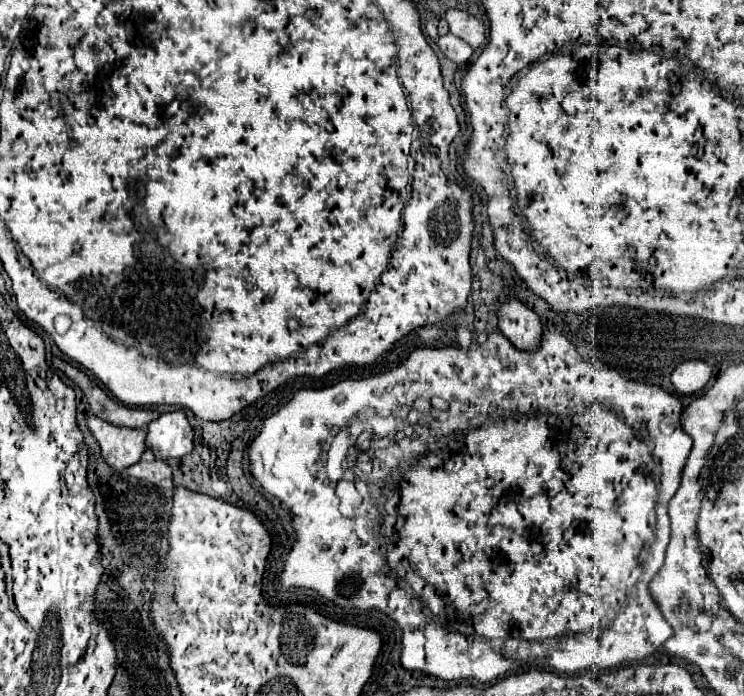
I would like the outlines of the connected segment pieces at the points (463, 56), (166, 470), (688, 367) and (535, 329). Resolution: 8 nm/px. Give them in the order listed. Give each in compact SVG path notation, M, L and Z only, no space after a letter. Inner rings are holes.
M454 34L440 36L440 38L438 38L438 46L440 46L440 50L442 50L452 62L456 62L456 64L464 64L464 62L472 56L472 52L474 52L464 40L456 38Z
M140 460L128 468L128 474L138 480L146 480L158 488L170 488L170 490L174 488L172 468L164 460L152 460L152 462Z
M690 360L690 362L680 364L672 372L670 382L672 382L676 394L690 396L694 392L700 392L708 384L710 376L712 376L712 368L706 362L702 362L702 360Z
M508 300L500 306L498 316L498 328L514 344L514 348L536 352L542 342L542 326L536 312L532 312L518 300Z

